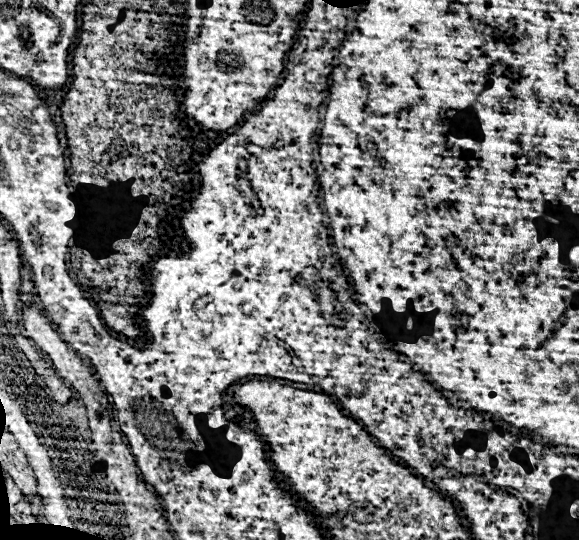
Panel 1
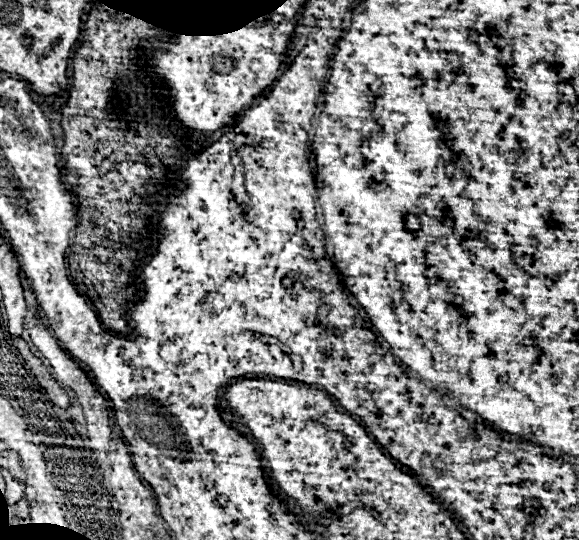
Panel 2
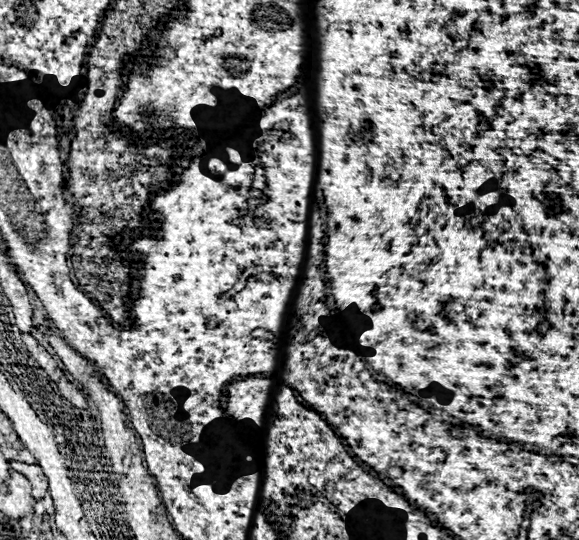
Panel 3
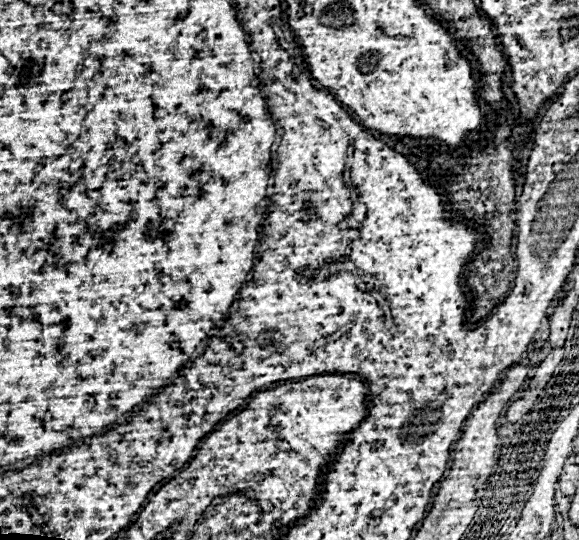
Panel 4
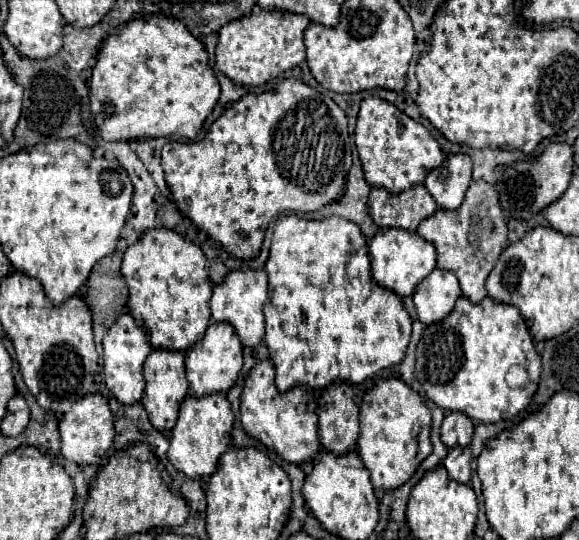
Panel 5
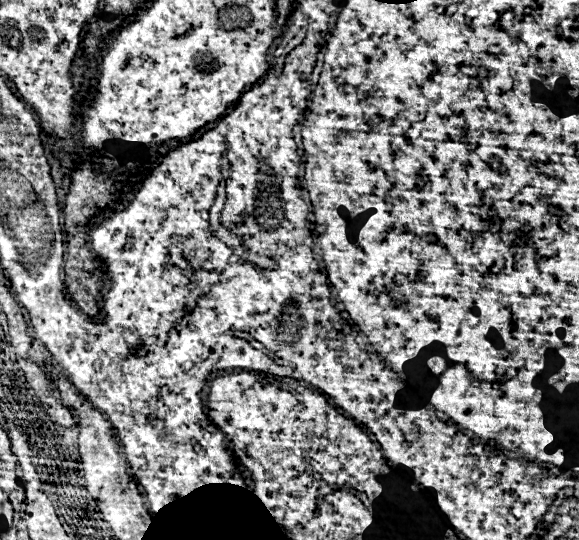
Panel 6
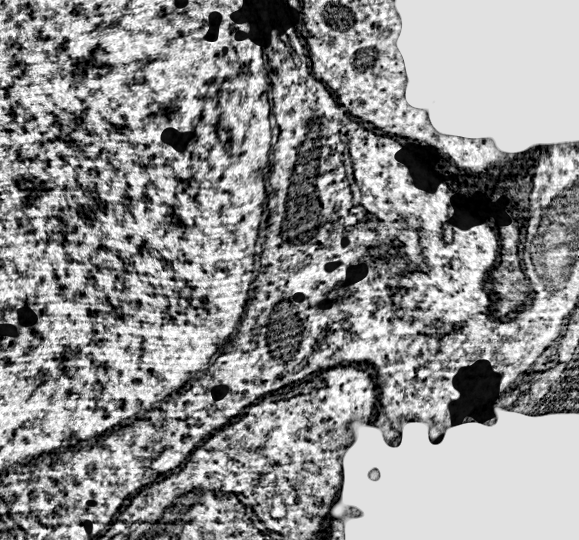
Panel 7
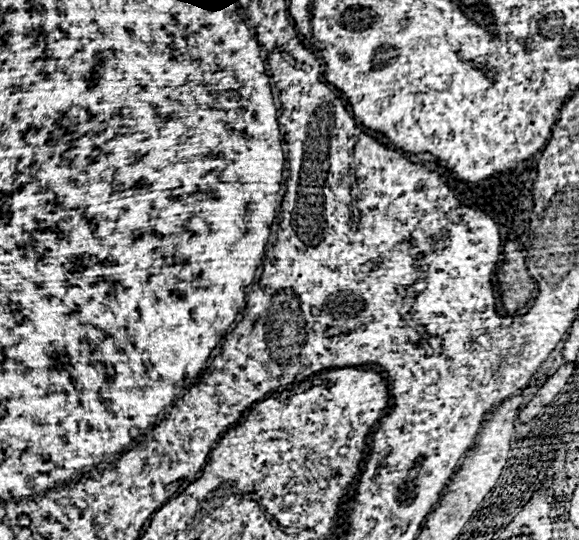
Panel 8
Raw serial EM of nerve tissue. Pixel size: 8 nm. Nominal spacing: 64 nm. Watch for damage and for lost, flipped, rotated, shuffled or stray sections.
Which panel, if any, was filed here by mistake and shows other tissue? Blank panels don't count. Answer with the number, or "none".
5

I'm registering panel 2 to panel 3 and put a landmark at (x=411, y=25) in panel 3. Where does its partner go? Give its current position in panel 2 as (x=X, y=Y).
(x=440, y=24)

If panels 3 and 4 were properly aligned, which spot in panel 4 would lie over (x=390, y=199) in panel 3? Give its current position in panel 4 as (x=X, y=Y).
(x=198, y=202)

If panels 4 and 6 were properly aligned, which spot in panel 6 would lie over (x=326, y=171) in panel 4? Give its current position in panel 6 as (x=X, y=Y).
(x=252, y=171)

